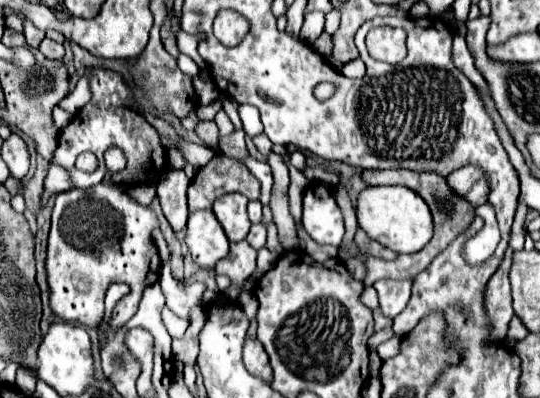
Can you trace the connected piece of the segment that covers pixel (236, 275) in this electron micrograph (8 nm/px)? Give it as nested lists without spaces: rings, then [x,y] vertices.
[[[235,242],[231,244],[231,252],[227,258],[223,258],[217,266],[215,272],[217,274],[225,274],[231,278],[231,288],[225,292],[227,298],[237,300],[239,290],[243,286],[243,282],[253,274],[255,270],[255,260],[257,260],[257,250],[247,242]]]

